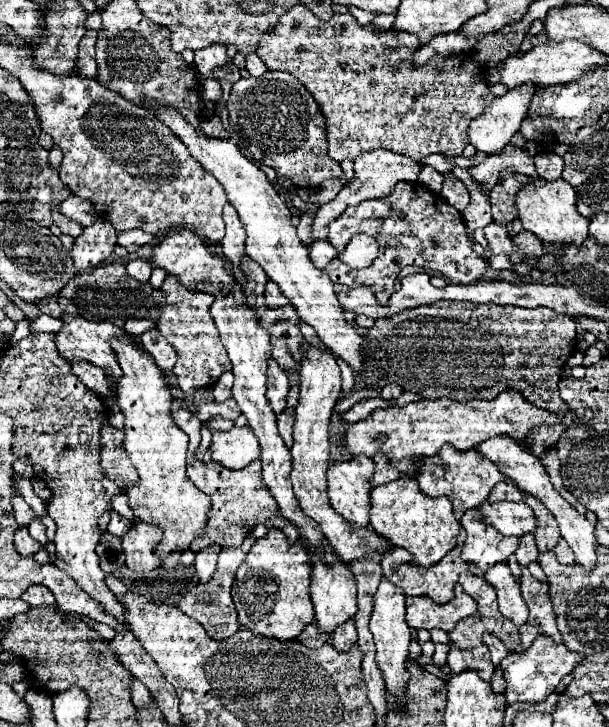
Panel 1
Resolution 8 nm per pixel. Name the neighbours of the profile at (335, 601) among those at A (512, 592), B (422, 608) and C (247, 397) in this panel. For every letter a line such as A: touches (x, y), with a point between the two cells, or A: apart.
A: apart
B: apart
C: touches (322, 557)

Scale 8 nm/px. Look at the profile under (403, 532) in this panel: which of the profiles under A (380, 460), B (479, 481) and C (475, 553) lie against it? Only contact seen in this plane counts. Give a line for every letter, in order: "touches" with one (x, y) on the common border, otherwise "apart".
A: touches (386, 483)
B: touches (436, 496)
C: touches (459, 522)

